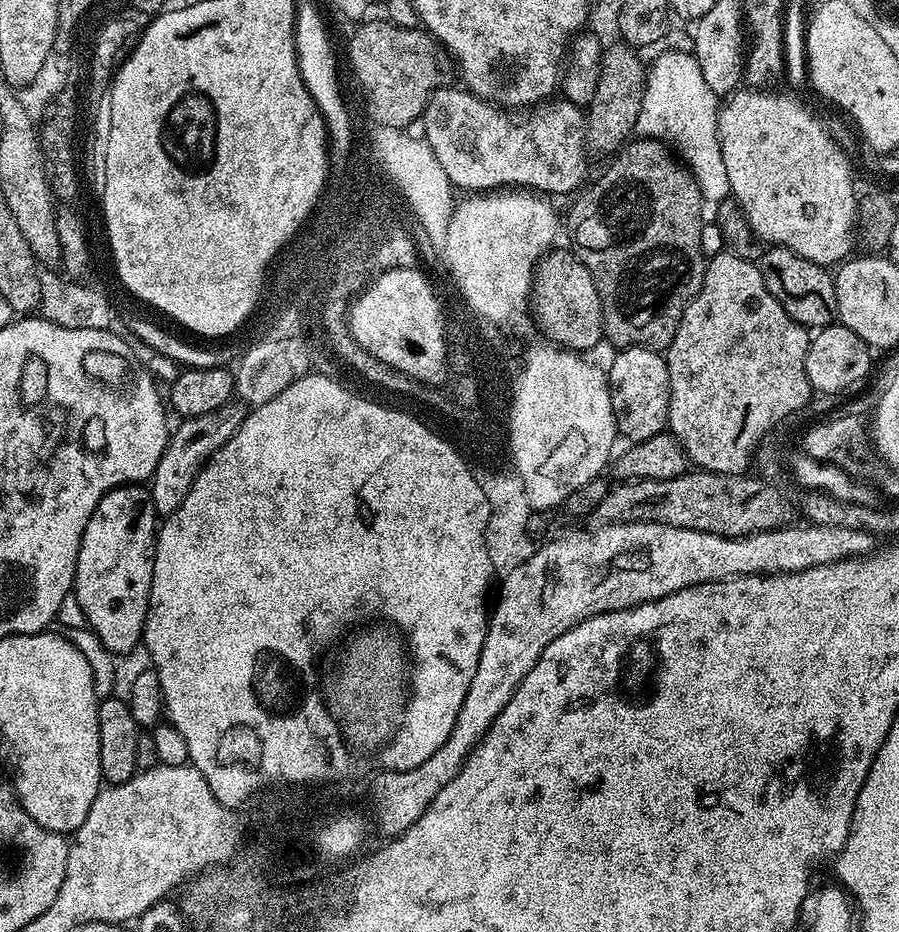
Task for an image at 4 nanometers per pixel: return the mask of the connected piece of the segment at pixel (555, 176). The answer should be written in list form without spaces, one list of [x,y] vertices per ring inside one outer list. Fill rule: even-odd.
[[[441,86],[429,97],[422,117],[422,135],[428,140],[430,149],[433,150],[438,164],[445,170],[453,189],[465,188],[465,193],[468,194],[484,194],[489,190],[504,190],[509,186],[531,190],[537,194],[577,191],[575,188],[583,182],[584,171],[588,168],[584,161],[585,113],[581,105],[572,104],[563,98],[552,98],[529,107],[526,114],[516,115],[478,98],[463,87],[452,87]]]

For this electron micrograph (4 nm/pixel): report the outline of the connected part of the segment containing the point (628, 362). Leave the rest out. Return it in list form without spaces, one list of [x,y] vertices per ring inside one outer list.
[[[650,348],[617,351],[614,364],[606,371],[616,430],[628,442],[646,440],[663,433],[668,426],[668,362]]]

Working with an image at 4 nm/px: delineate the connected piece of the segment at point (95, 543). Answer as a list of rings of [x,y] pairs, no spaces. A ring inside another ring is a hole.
[[[144,486],[112,488],[97,504],[90,520],[80,535],[80,549],[76,559],[76,583],[74,593],[82,606],[87,627],[102,642],[106,651],[132,652],[141,643],[144,634],[144,619],[148,613],[148,599],[152,589],[158,513],[152,501],[151,491]]]

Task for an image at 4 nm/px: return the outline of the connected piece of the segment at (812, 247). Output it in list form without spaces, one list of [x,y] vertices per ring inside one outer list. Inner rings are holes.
[[[737,90],[727,97],[719,105],[717,114],[717,132],[718,142],[721,144],[722,163],[726,166],[726,175],[729,179],[729,193],[740,203],[740,208],[744,211],[744,216],[748,219],[748,224],[761,236],[762,239],[768,240],[769,245],[789,248],[802,258],[821,266],[836,266],[841,262],[849,259],[853,255],[852,243],[855,245],[858,240],[858,191],[856,184],[852,181],[852,168],[848,165],[848,156],[840,149],[840,144],[807,112],[806,109],[800,108],[796,100],[791,100],[788,96],[779,96],[772,90]]]

